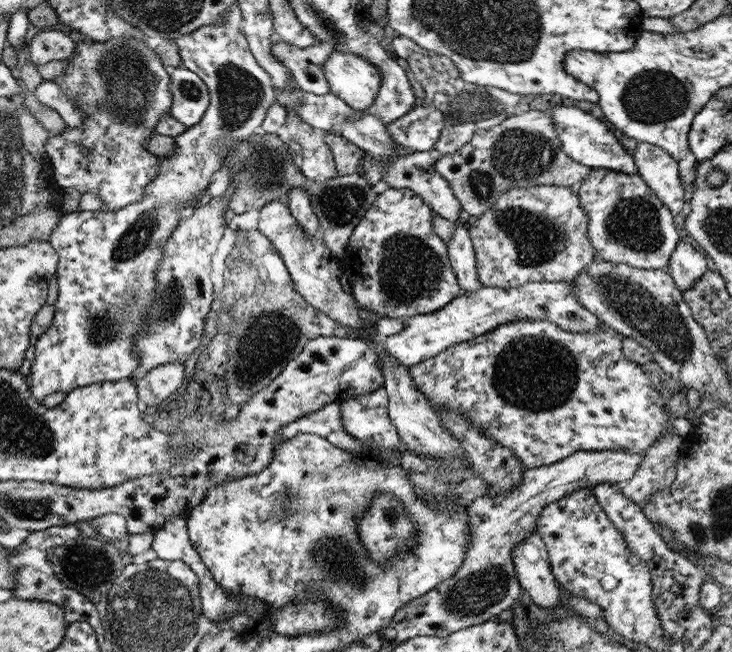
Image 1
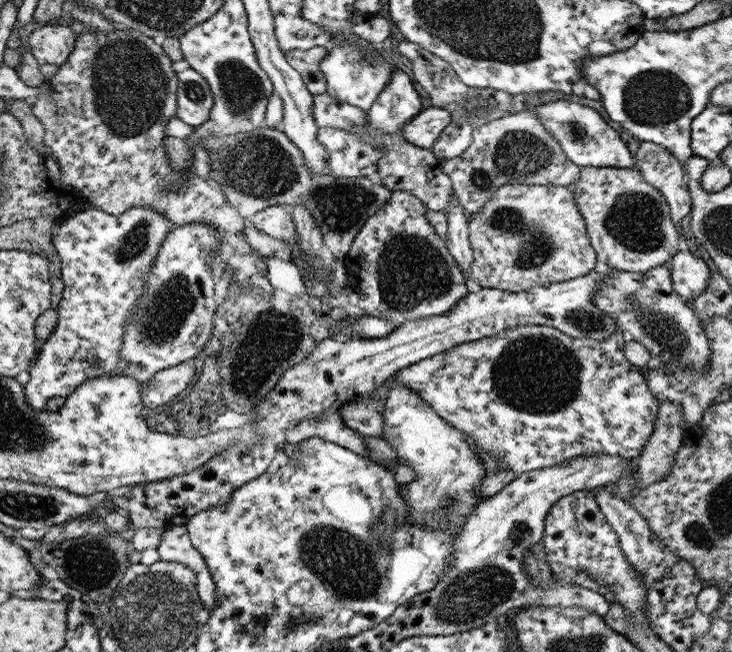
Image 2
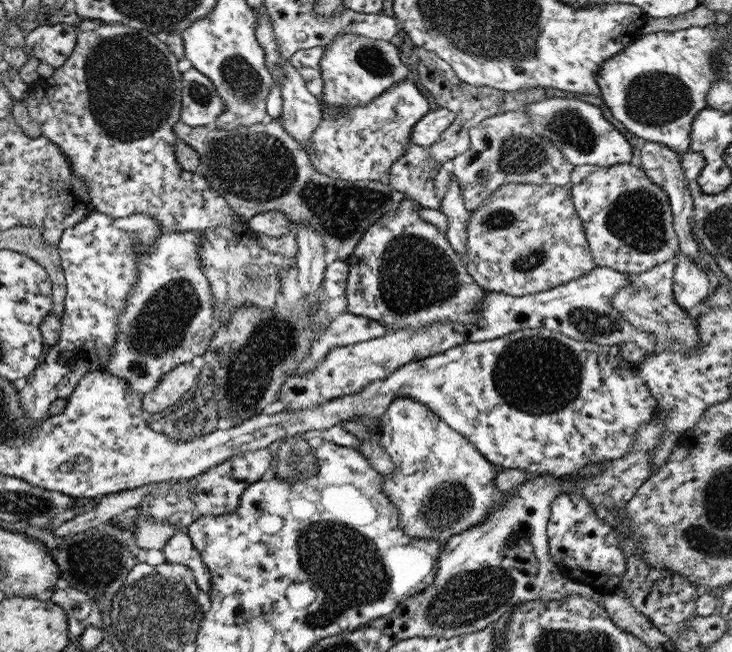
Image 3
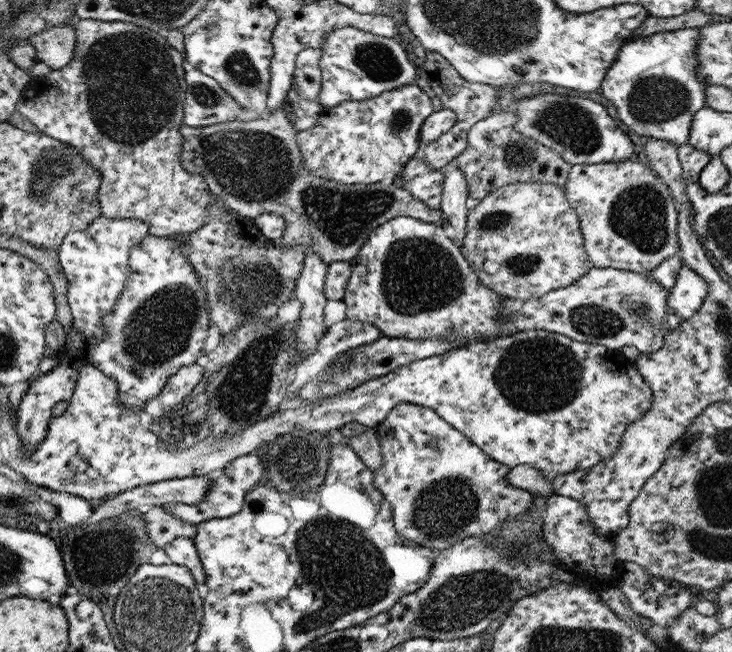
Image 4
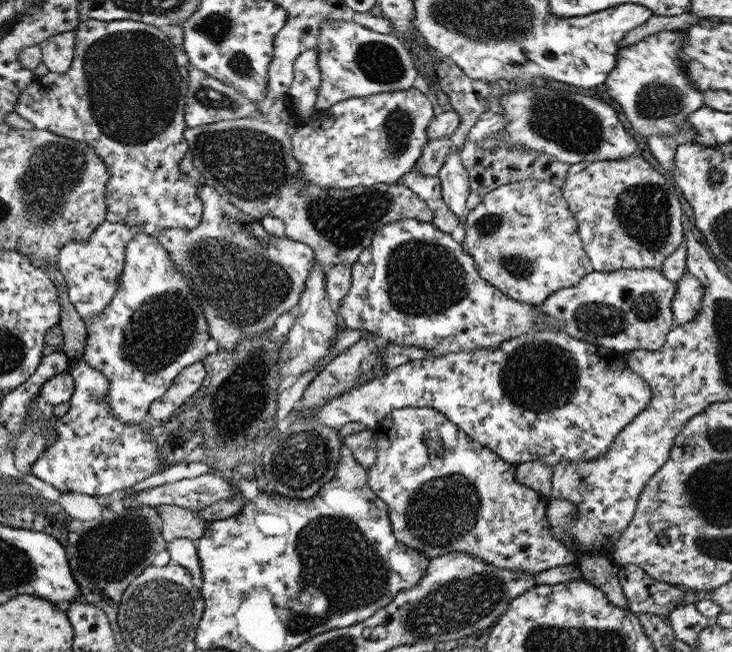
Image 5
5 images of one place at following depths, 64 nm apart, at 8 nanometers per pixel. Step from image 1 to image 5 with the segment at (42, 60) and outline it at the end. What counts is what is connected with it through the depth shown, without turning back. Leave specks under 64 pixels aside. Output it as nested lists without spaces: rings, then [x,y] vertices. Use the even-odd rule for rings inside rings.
[[[69,30],[49,36],[39,44],[41,62],[48,72],[63,74],[69,68],[74,53],[74,38],[74,30]]]

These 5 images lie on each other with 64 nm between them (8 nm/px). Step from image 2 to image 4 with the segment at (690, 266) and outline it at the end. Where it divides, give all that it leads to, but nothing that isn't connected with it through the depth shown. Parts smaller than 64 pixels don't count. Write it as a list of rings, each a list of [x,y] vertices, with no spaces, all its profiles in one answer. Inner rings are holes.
[[[681,264],[675,283],[668,294],[667,306],[681,321],[686,321],[700,307],[707,293],[707,284],[699,274]]]

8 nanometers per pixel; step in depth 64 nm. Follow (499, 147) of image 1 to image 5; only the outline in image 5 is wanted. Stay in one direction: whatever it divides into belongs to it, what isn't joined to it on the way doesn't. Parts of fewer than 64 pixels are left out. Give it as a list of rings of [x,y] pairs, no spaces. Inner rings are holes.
[[[492,111],[477,119],[473,126],[467,131],[465,142],[459,150],[460,162],[467,172],[469,195],[465,202],[465,209],[469,212],[479,204],[483,195],[488,194],[498,188],[510,184],[511,182],[537,180],[547,182],[555,187],[561,187],[568,166],[563,162],[557,162],[552,157],[537,155],[536,152],[519,151],[516,147],[500,146],[495,151],[482,150],[485,139],[495,137],[497,131],[501,131],[505,125],[505,118],[499,112]]]

